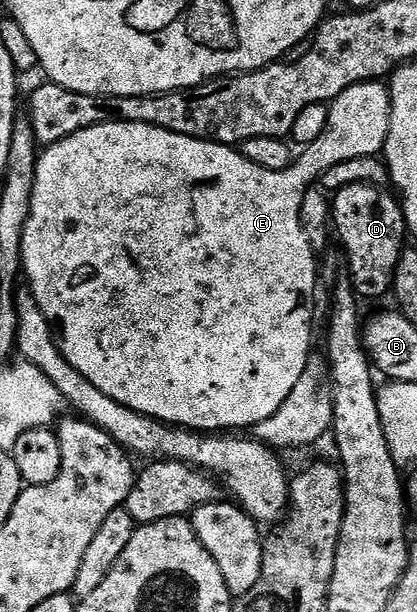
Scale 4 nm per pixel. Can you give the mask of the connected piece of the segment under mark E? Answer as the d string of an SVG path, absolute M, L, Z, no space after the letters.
M372 81L346 87L337 98L331 100L327 112L329 113L329 121L325 121L325 129L321 132L321 137L317 137L317 141L313 141L308 147L302 148L291 167L284 171L261 169L261 165L253 165L253 161L249 161L234 146L226 143L213 143L210 139L194 139L188 135L178 135L172 131L144 123L121 122L93 125L89 129L81 129L77 133L57 141L52 147L42 148L35 170L35 180L33 181L33 201L29 209L29 221L25 221L25 233L21 241L23 275L25 279L31 282L29 284L31 295L37 301L41 313L45 313L45 317L55 333L55 340L59 342L59 351L65 357L65 361L69 361L69 365L73 365L73 369L77 369L77 373L81 373L81 377L93 381L93 385L97 385L97 389L101 389L101 393L105 393L105 397L113 397L113 401L117 401L137 413L148 415L150 419L157 419L160 423L200 433L231 433L234 432L231 431L234 427L254 429L261 421L273 417L273 413L277 413L277 409L281 409L281 405L285 405L285 397L289 397L289 393L293 393L297 381L301 381L301 373L305 373L307 364L312 358L311 310L315 307L315 279L317 283L315 259L317 259L317 253L309 245L309 241L305 237L305 229L301 225L301 201L305 197L305 193L312 190L313 185L322 180L325 172L333 169L333 165L341 165L341 161L353 161L361 157L375 157L382 152L385 141L389 137L389 121L391 120L391 92L388 84L383 81Z

